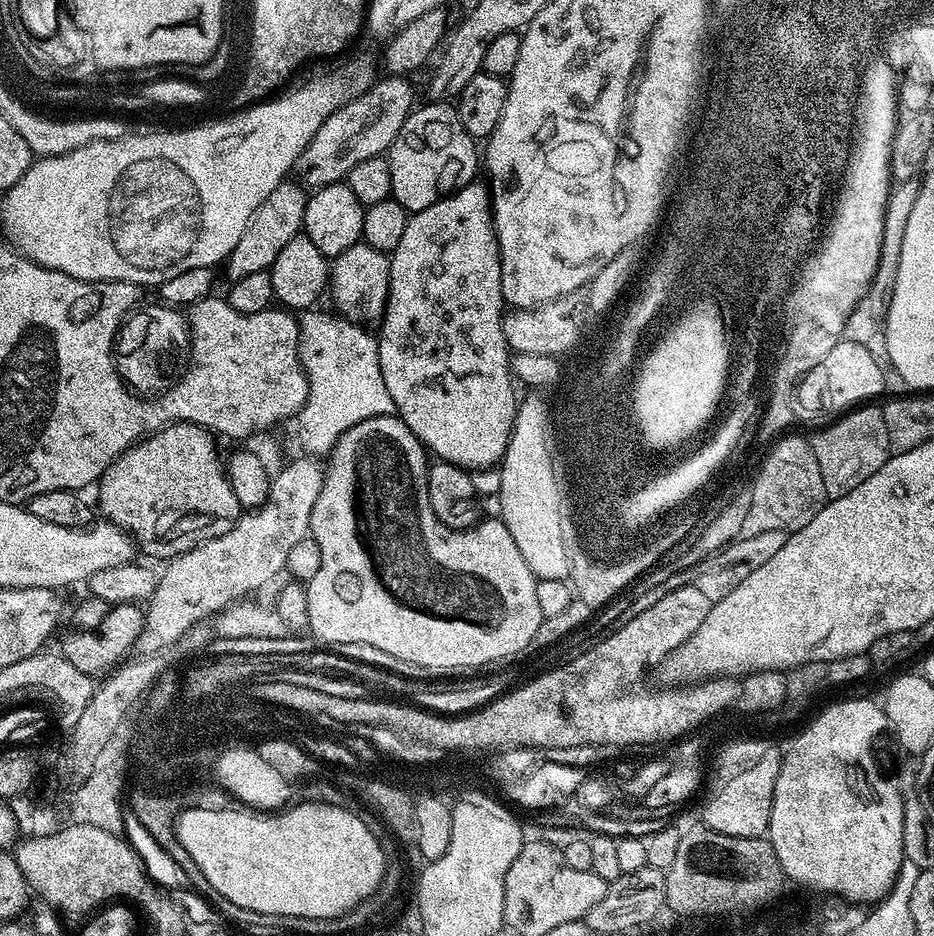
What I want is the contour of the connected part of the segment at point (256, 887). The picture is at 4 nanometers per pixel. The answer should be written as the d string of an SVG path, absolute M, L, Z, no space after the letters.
M296 802L275 814L257 814L252 810L244 811L246 812L239 812L236 808L213 806L207 814L184 817L182 831L176 835L180 839L181 846L186 850L186 854L193 860L194 867L202 872L209 882L211 891L217 897L224 897L234 906L246 910L260 911L262 914L298 916L302 919L334 919L336 916L351 911L357 905L363 905L367 901L367 896L372 898L377 895L385 873L383 850L380 848L380 843L376 840L375 834L368 830L365 822L362 822L362 819L350 810L330 804Z

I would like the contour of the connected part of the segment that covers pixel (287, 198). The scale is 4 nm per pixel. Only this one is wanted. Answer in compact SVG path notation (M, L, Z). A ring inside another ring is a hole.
M296 182L279 184L270 194L270 198L266 198L266 202L258 206L258 210L252 216L252 222L246 226L242 238L238 238L238 246L234 246L234 250L228 256L226 269L228 268L229 281L235 282L246 278L248 274L269 271L274 258L282 254L286 242L290 242L290 238L301 235L305 214L305 189Z

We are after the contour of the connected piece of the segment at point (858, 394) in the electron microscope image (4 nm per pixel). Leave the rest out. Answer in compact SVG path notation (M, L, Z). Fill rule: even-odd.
M841 338L830 354L800 379L800 416L819 416L822 422L863 405L871 396L880 392L884 384L884 372L876 356L864 344Z

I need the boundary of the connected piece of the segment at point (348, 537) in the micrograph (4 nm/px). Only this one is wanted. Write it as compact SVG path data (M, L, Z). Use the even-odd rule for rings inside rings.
M395 414L368 418L366 422L351 427L338 438L326 460L322 494L318 494L318 502L314 502L314 510L310 514L310 536L318 544L322 566L318 574L314 574L314 578L306 584L308 628L324 643L321 645L365 644L366 647L377 648L404 664L417 664L420 668L480 668L483 664L492 664L495 660L504 660L507 656L516 656L520 651L525 651L537 634L540 624L545 621L542 610L538 610L536 575L532 573L530 566L526 566L526 558L522 558L522 550L518 550L514 538L510 538L510 530L506 530L504 521L499 518L484 518L470 528L447 528L431 509L428 497L429 467L430 460L424 445Z

